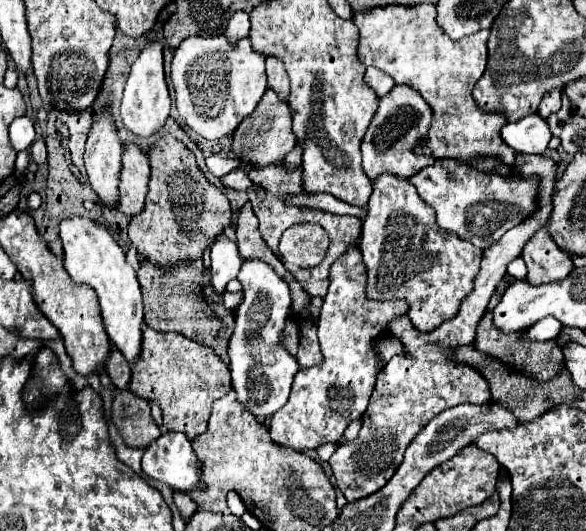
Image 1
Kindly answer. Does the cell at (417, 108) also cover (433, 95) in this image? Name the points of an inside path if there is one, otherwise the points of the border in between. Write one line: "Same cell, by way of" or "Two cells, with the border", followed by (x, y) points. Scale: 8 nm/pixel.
Two cells, with the border (403, 85), (418, 91), (422, 99), (428, 103), (433, 111), (433, 121), (430, 123), (429, 132), (425, 135)

